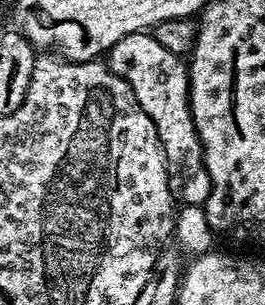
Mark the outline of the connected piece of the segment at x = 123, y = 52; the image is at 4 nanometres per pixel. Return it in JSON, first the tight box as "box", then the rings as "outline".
{"box":[108,33,210,208],"outline":[[[139,33],[124,37],[116,41],[116,45],[112,45],[108,53],[108,66],[112,73],[128,81],[128,85],[136,93],[136,101],[140,101],[140,109],[144,109],[144,113],[152,117],[152,125],[156,125],[162,152],[172,168],[170,192],[174,194],[175,200],[187,207],[201,208],[210,192],[210,178],[206,163],[202,160],[200,137],[196,133],[196,125],[190,112],[190,73],[187,64],[176,53],[168,53],[168,49],[164,49],[164,45],[160,45],[160,41],[156,41],[153,34]]]}

